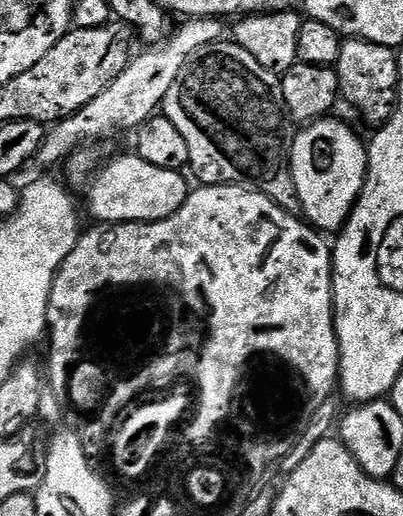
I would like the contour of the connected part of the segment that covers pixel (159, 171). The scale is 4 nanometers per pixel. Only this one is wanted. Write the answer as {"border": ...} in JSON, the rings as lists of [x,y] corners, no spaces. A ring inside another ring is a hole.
{"border":[[[135,155],[116,157],[98,173],[90,181],[92,190],[88,193],[88,205],[96,216],[95,220],[100,223],[161,221],[174,215],[190,192],[190,185],[184,182],[183,172],[154,167],[154,163],[146,163],[146,159]]]}

